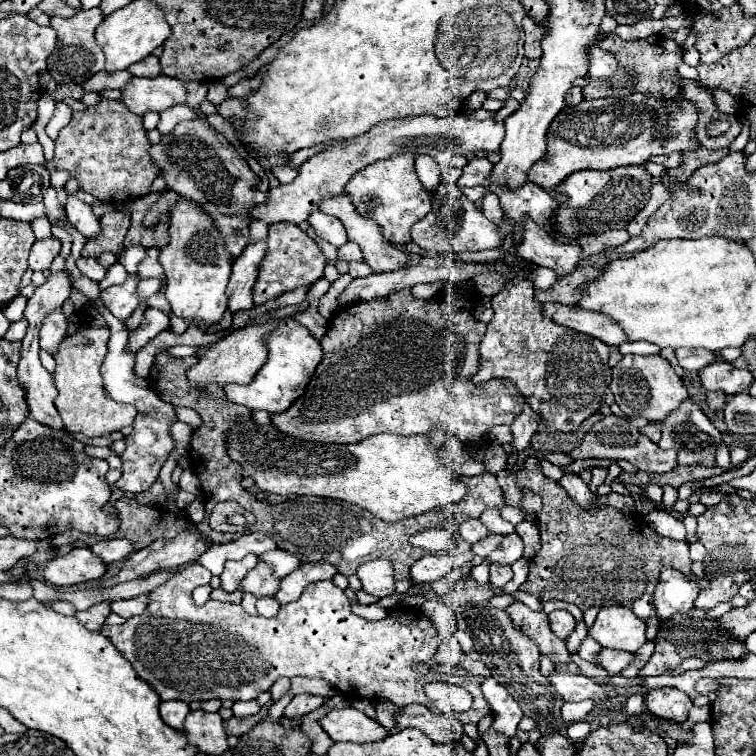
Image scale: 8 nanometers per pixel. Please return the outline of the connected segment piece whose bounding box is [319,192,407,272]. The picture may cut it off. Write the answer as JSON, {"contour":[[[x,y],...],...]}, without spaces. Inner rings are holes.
{"contour":[[[345,192],[319,202],[319,210],[341,220],[341,224],[347,230],[349,240],[359,244],[365,256],[365,262],[375,272],[391,272],[391,270],[399,270],[405,266],[407,254],[397,250],[387,238],[383,238],[379,224],[375,224],[375,220],[371,218],[363,218],[355,210],[355,206],[351,204]]]}

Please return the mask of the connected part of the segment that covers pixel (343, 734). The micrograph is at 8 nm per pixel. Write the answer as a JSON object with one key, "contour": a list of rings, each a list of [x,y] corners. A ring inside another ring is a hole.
{"contour":[[[353,706],[343,710],[329,710],[319,720],[319,724],[335,742],[377,742],[389,734],[387,728]]]}

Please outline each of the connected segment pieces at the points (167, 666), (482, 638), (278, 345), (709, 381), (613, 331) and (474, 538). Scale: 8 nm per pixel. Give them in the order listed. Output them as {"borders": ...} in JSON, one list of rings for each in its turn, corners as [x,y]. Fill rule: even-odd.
{"borders":[[[[191,562],[184,568],[178,569],[165,584],[157,586],[155,590],[151,590],[151,592],[147,594],[149,604],[147,604],[147,608],[143,610],[143,614],[129,618],[125,624],[116,626],[104,624],[103,628],[101,628],[101,634],[105,634],[105,636],[113,642],[113,646],[133,664],[135,672],[137,672],[149,686],[155,688],[155,692],[161,696],[161,700],[181,700],[181,702],[187,702],[187,704],[193,702],[193,700],[211,700],[211,698],[233,700],[233,702],[235,702],[235,700],[255,700],[261,692],[267,692],[267,690],[273,686],[273,682],[275,682],[277,678],[283,678],[283,676],[285,676],[285,678],[309,676],[309,678],[323,678],[323,680],[331,682],[331,684],[333,684],[339,692],[343,692],[343,694],[351,694],[351,692],[353,692],[353,698],[367,698],[367,700],[373,700],[373,698],[375,698],[375,700],[389,700],[389,702],[395,704],[395,702],[401,702],[399,698],[403,698],[403,696],[401,696],[401,690],[403,690],[405,686],[409,686],[409,682],[407,682],[405,678],[401,678],[401,674],[403,674],[403,672],[409,672],[409,676],[411,676],[411,704],[423,704],[423,706],[427,706],[427,708],[431,706],[429,698],[427,698],[425,692],[423,692],[423,686],[425,686],[427,682],[437,682],[437,680],[441,680],[441,674],[435,672],[435,666],[437,666],[437,662],[435,662],[435,652],[437,652],[441,640],[439,640],[437,630],[433,628],[431,620],[429,620],[419,608],[407,608],[407,610],[397,610],[397,608],[395,608],[395,610],[389,610],[387,616],[385,616],[383,620],[375,620],[375,622],[373,622],[373,620],[365,620],[365,618],[355,616],[355,614],[349,610],[349,606],[351,606],[349,598],[347,598],[345,592],[343,592],[341,588],[337,588],[331,580],[309,584],[309,586],[303,590],[301,598],[299,598],[297,602],[291,602],[291,604],[281,606],[281,608],[279,608],[279,614],[277,614],[275,618],[249,616],[249,614],[245,614],[245,610],[243,610],[239,604],[223,604],[223,602],[215,602],[215,600],[209,600],[209,602],[203,604],[203,606],[195,606],[193,600],[191,600],[191,590],[210,583],[211,577],[212,574],[209,570],[198,563]],[[413,664],[425,664],[429,670],[427,670],[425,674],[415,672]]],[[[453,570],[455,588],[445,596],[445,602],[453,608],[457,618],[457,628],[467,632],[473,642],[475,650],[479,652],[485,666],[491,670],[493,678],[509,690],[509,694],[519,702],[523,716],[535,720],[537,728],[543,736],[557,732],[561,726],[561,706],[563,698],[551,690],[545,676],[539,672],[539,648],[523,636],[519,630],[513,628],[509,616],[503,610],[495,610],[489,606],[489,598],[493,596],[491,586],[477,586],[469,574],[461,574],[461,570]]],[[[283,318],[279,326],[267,336],[269,358],[265,366],[255,374],[253,382],[247,385],[226,384],[223,386],[225,398],[243,404],[249,410],[265,410],[265,412],[285,412],[305,390],[311,380],[317,364],[321,362],[321,346],[319,340],[309,334],[309,330],[297,324],[293,318]]],[[[715,362],[705,366],[697,372],[697,376],[705,390],[723,390],[729,396],[747,390],[753,382],[753,374],[749,370],[739,370],[729,362]]],[[[545,302],[541,308],[541,314],[543,318],[549,318],[565,328],[573,328],[577,332],[599,338],[607,346],[617,346],[621,342],[627,342],[627,336],[623,334],[623,330],[599,312],[581,310],[575,306],[561,304],[561,302]]],[[[465,520],[461,526],[459,526],[459,534],[463,540],[467,540],[469,544],[475,544],[479,542],[481,538],[487,536],[487,528],[485,524],[481,524],[481,520]]]]}

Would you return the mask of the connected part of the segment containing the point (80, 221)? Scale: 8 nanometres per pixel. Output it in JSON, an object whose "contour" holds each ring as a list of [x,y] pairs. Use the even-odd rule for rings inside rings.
{"contour":[[[75,194],[67,196],[65,202],[65,212],[69,222],[85,236],[85,238],[95,238],[99,234],[99,218],[91,212],[91,206],[81,202]]]}

